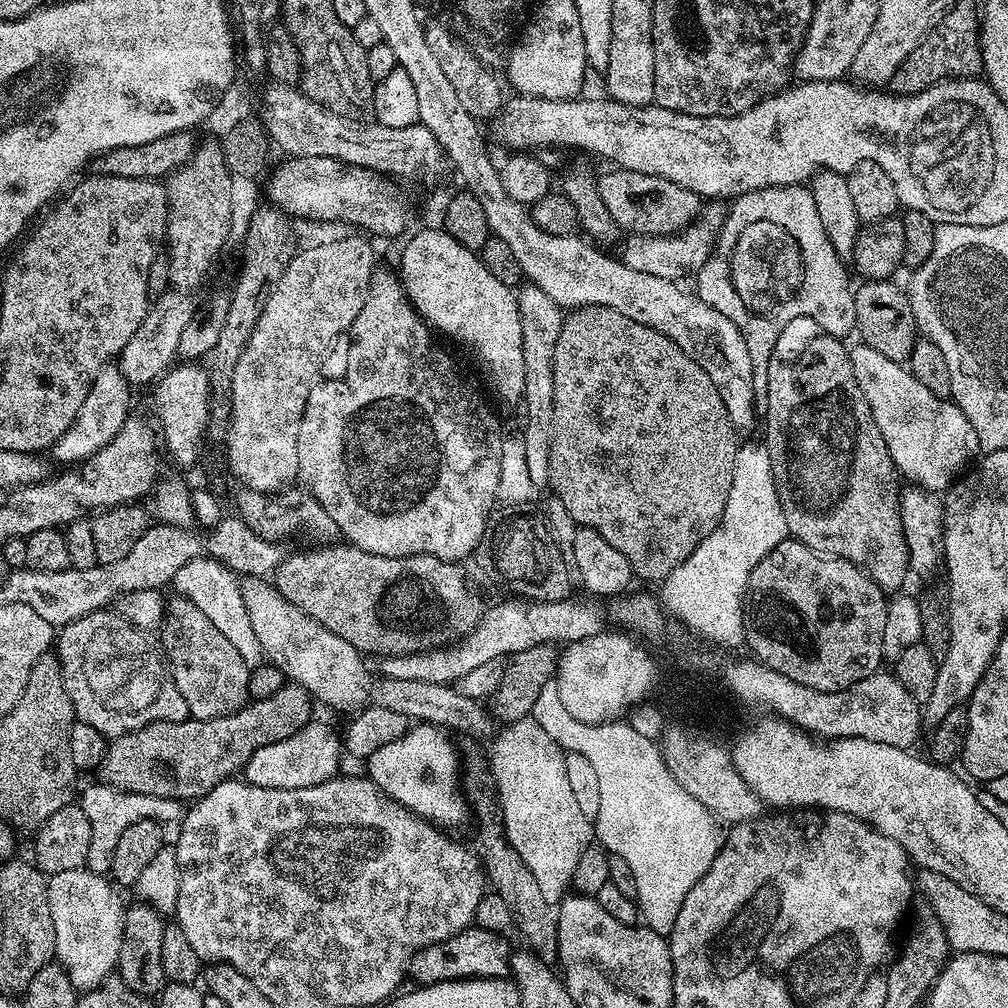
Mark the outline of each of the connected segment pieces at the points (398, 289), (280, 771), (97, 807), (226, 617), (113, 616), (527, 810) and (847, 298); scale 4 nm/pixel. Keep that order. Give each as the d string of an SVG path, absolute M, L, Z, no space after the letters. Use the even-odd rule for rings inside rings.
M377 271L366 302L362 310L358 310L358 318L354 318L350 329L351 336L352 345L348 348L348 365L344 368L344 377L341 380L321 379L310 390L310 398L306 398L302 426L298 426L299 483L326 510L326 514L334 518L341 537L356 548L383 556L426 554L443 560L464 562L467 556L471 557L479 548L480 539L488 525L488 517L493 515L497 507L495 504L498 504L498 470L502 466L504 441L500 424L496 421L495 414L484 405L483 398L470 385L464 384L451 354L432 341L433 329L412 307L407 294L404 293L404 285L395 271Z
M312 720L290 738L256 750L245 764L242 774L247 783L264 789L305 789L306 786L320 785L337 775L340 756L342 740L339 733L318 720Z
M95 782L78 797L81 810L90 818L90 854L88 855L87 869L89 872L101 874L111 873L114 846L118 846L118 838L122 838L126 826L134 826L143 820L156 820L162 826L175 825L182 816L181 801L170 798L158 798L150 794L134 794L111 788L109 784Z
M211 558L186 562L186 566L178 570L174 581L175 591L194 602L194 606L198 606L198 610L202 610L202 614L206 614L206 618L210 618L210 622L214 622L214 626L218 626L222 634L226 634L226 639L233 644L234 650L238 650L238 654L242 654L244 661L250 666L255 666L261 663L262 653L258 638L254 634L254 626L250 624L246 602L240 593L241 587L237 573L231 572Z
M115 610L108 614L105 620L100 620L100 612L91 612L63 625L54 640L62 682L66 686L66 694L70 694L76 720L86 722L86 726L94 726L98 734L115 738L126 732L137 732L142 726L154 722L182 722L189 719L186 702L182 694L178 694L178 686L174 686L174 678L157 641L149 633L123 620Z
M534 719L519 720L513 724L505 724L491 741L492 756L490 752L490 767L492 778L496 782L496 795L500 805L500 814L504 817L504 835L507 836L510 846L518 854L534 874L539 889L542 890L542 898L554 906L559 905L569 889L574 874L574 866L578 866L578 858L590 847L594 840L594 824L582 814L570 782L566 775L566 753L564 749L538 726Z
M791 184L777 191L775 195L768 194L764 198L765 200L759 205L764 218L784 220L784 224L788 224L788 228L794 230L794 236L798 236L802 244L818 245L806 252L806 254L816 254L816 248L818 247L818 282L816 282L818 286L812 284L812 280L808 280L810 286L802 286L800 288L800 296L796 296L794 302L786 308L786 314L780 312L778 316L774 314L774 316L762 318L762 322L758 322L758 324L742 324L742 326L738 326L738 330L746 338L746 350L750 350L752 355L754 402L757 409L760 410L768 407L768 370L770 367L768 355L771 354L772 347L779 342L780 335L784 332L784 327L794 323L795 320L802 319L803 316L809 316L820 327L817 329L823 335L840 338L845 335L843 333L844 327L852 330L856 326L856 297L853 285L848 285L849 269L846 267L845 261L835 252L830 238L827 237L826 229L822 226L821 219L818 218L817 207L811 191L802 190L799 184ZM844 264L846 269L844 269Z

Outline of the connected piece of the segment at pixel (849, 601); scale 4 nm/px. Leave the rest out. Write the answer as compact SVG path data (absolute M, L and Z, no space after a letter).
M789 538L778 546L774 546L774 550L770 550L770 554L766 554L766 558L762 558L762 562L758 562L758 566L754 566L754 570L750 574L748 585L744 591L744 644L752 651L749 653L760 663L802 686L810 686L819 692L841 692L881 671L880 664L885 663L882 634L886 627L888 602L889 597L886 593L854 562L844 560L841 556L829 556L806 546L800 540Z

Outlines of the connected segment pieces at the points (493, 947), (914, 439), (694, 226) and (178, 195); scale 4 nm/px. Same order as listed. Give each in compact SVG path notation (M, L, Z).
M475 926L463 928L458 934L434 946L426 946L421 952L414 954L410 965L411 979L416 979L415 983L423 986L451 980L499 980L507 977L512 966L513 949L508 948L504 939L499 932L482 930Z
M858 342L849 349L851 369L855 381L858 382L862 392L866 396L867 405L870 406L874 416L875 425L882 433L897 471L913 485L922 487L937 494L947 491L964 470L966 462L973 457L975 459L981 451L978 442L978 434L974 426L966 418L960 407L951 399L940 397L931 393L918 378L914 378L911 369L894 359L885 358L878 350L869 344Z
M708 202L703 205L702 211L688 227L675 236L637 236L629 235L623 241L624 253L622 259L626 266L640 270L642 274L654 274L654 278L666 278L677 282L695 277L701 266L708 261L712 249L720 235L720 227L724 225L726 215L725 205L720 202Z
M219 141L199 143L191 160L167 179L168 226L166 246L168 248L168 278L175 291L192 294L204 280L216 256L225 244L232 228L234 214L234 177L226 166L223 145Z

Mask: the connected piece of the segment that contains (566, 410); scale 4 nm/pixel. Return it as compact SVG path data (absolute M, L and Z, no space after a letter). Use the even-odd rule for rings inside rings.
M586 306L565 315L562 334L558 334L558 344L554 346L554 422L548 484L579 527L598 530L598 534L602 534L614 550L626 554L626 562L630 562L639 579L641 576L644 580L664 581L718 526L722 510L726 510L726 498L730 498L730 482L734 482L736 436L738 430L730 422L722 394L718 394L714 382L710 382L710 374L706 374L706 370L702 370L702 366L698 366L698 362L694 362L694 358L690 358L673 340L666 338L666 334L658 334L658 330L642 322L634 322L634 318L626 318L626 314L618 314L618 310L610 310L606 306Z

